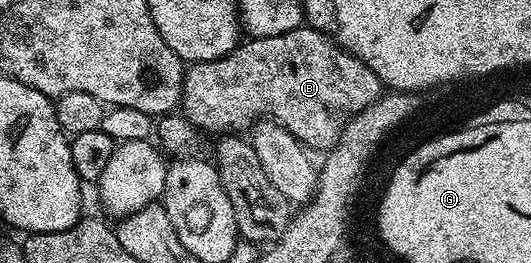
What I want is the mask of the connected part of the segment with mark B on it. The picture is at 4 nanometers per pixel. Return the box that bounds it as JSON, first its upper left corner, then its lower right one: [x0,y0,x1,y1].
[179,24,376,148]

